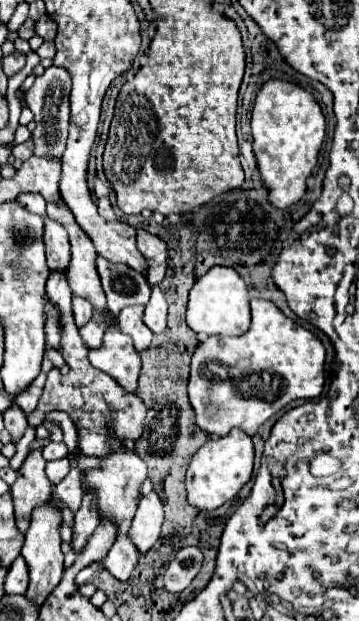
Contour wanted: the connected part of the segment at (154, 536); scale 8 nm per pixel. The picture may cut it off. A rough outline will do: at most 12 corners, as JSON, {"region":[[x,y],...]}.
{"region":[[155,492],[139,502],[129,538],[141,554],[159,540],[163,504]]}

